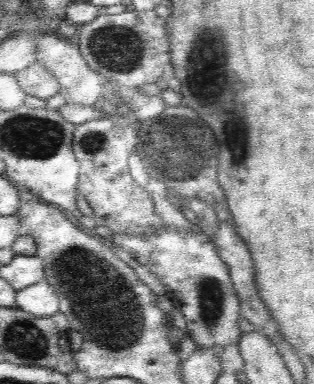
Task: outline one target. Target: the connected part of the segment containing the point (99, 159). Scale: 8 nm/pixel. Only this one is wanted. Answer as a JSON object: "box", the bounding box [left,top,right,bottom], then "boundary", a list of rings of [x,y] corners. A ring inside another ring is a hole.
{"box":[72,113,164,235],"boundary":[[[122,113],[102,114],[74,127],[72,152],[78,159],[80,172],[76,192],[91,206],[96,226],[108,226],[114,235],[150,234],[164,229],[160,216],[154,214],[150,194],[134,184],[126,166],[128,156],[137,146],[137,132],[128,115]]]}

